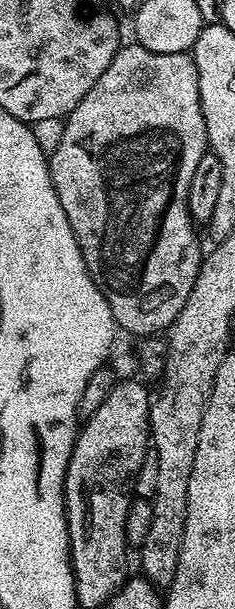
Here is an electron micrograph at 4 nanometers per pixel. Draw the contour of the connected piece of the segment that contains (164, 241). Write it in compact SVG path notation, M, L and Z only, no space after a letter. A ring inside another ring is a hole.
M133 41L131 45L122 45L117 48L115 57L107 69L103 69L103 77L91 85L91 93L75 105L75 109L64 116L65 128L63 141L59 141L59 149L55 149L49 156L49 172L55 193L59 197L59 205L63 205L63 213L67 213L67 221L75 233L75 241L81 250L83 261L89 270L89 276L103 293L107 305L113 314L114 324L125 331L130 331L136 337L157 337L168 332L174 321L179 317L191 289L195 285L195 277L201 271L203 250L197 244L197 231L193 218L189 216L187 197L191 176L195 173L195 165L207 153L207 129L205 118L201 112L201 98L199 97L199 77L195 69L192 54L180 51L179 53L151 53L151 49Z

